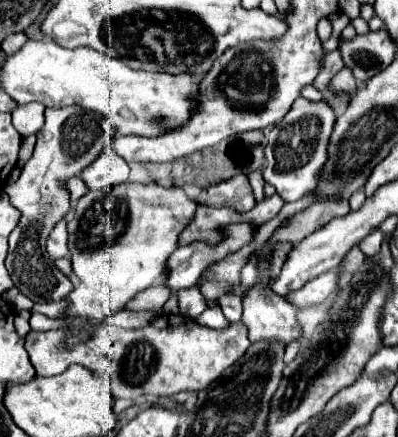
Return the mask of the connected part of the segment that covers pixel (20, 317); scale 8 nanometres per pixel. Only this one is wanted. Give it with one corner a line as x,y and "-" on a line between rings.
22,311
22,313
18,313
18,315
16,315
16,331
18,331
18,335
20,335
22,339
24,339
24,337
28,335
28,331
30,331
28,317
30,317
30,313
28,313
28,311

